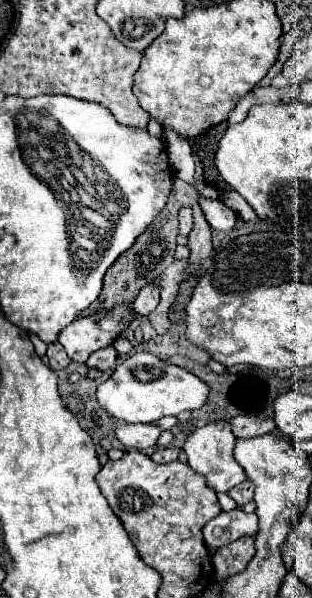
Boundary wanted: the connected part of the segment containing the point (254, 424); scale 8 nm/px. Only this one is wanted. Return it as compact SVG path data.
M236 416L230 420L236 438L256 438L274 430L274 418L262 420L256 416Z

